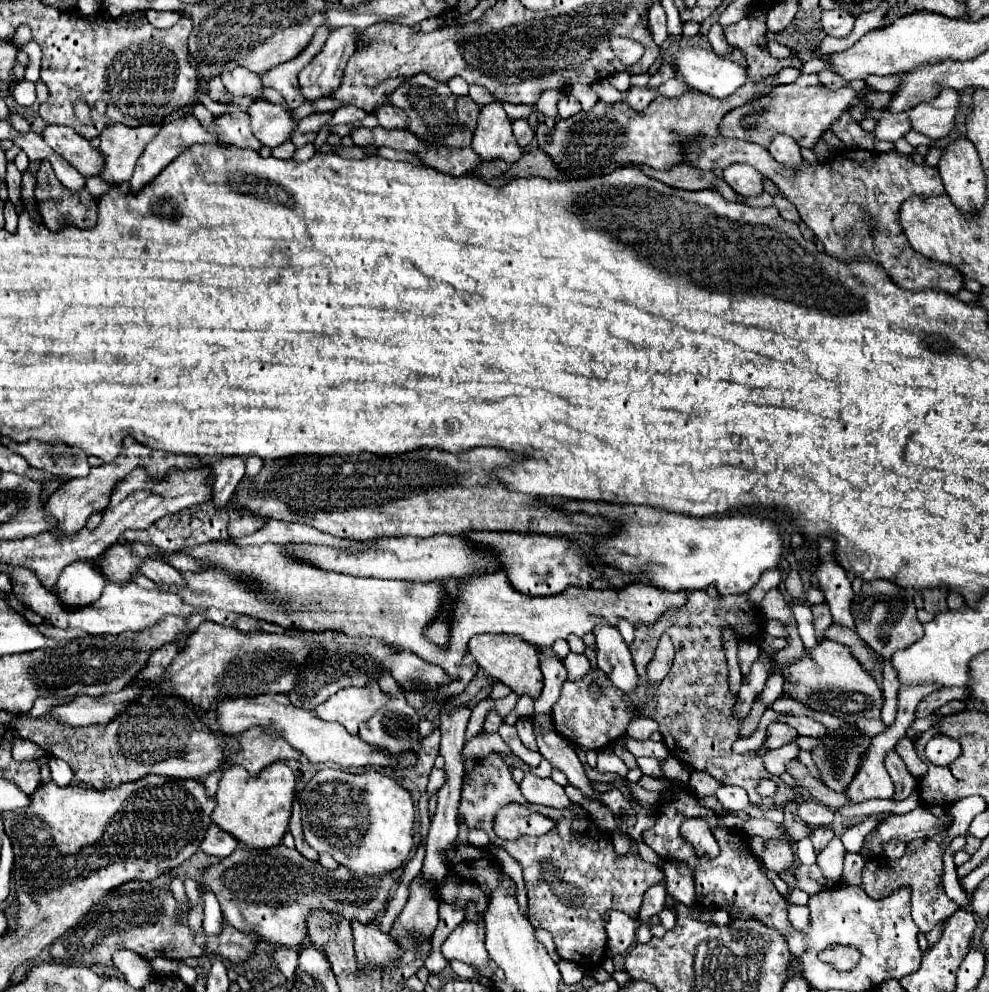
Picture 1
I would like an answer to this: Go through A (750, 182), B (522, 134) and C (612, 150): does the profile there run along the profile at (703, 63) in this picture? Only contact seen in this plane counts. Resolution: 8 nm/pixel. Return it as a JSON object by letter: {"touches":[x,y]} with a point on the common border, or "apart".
{"A":"apart","B":"apart","C":{"touches":[720,98]}}

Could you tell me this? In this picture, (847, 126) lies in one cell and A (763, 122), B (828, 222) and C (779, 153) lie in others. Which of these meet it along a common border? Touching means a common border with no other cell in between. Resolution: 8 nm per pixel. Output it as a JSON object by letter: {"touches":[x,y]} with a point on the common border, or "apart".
{"A":{"touches":[837,119]},"B":{"touches":[869,150]},"C":"apart"}

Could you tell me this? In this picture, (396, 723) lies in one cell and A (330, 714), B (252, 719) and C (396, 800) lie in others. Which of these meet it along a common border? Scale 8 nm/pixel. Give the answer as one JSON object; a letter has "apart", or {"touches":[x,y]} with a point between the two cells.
{"A":{"touches":[376,710]},"B":{"touches":[382,746]},"C":"apart"}

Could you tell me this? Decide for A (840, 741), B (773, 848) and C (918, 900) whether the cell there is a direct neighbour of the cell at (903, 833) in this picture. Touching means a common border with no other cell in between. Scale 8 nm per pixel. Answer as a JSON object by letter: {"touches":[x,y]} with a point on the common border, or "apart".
{"A":"apart","B":"apart","C":{"touches":[923,838]}}

